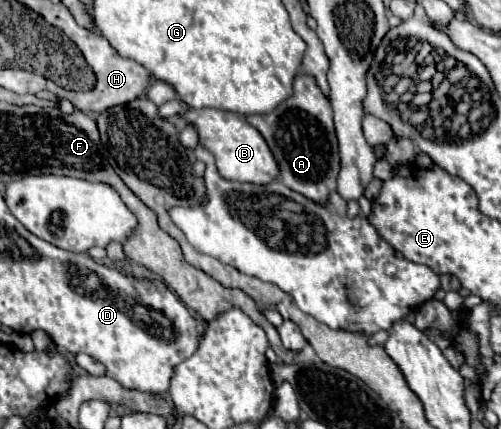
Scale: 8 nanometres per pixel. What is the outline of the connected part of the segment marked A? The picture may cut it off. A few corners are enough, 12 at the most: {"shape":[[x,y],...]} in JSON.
{"shape":[[308,75],[266,115],[246,115],[280,181],[314,203],[336,191],[330,101]]}

